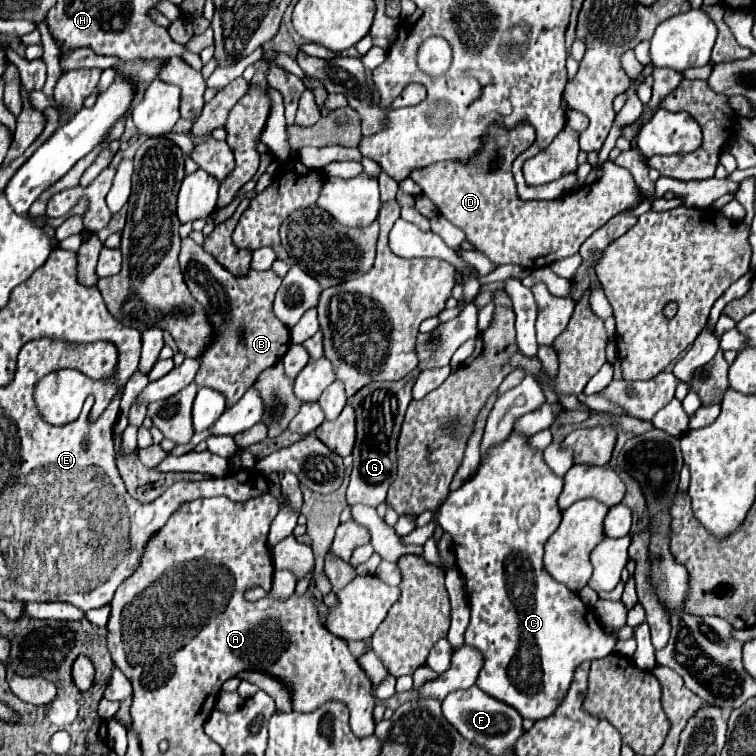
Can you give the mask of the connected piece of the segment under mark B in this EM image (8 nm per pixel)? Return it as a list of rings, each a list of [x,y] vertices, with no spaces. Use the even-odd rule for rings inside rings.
[[[191,237],[181,241],[179,265],[193,299],[203,305],[213,327],[211,343],[199,355],[201,367],[195,383],[219,391],[227,407],[231,407],[255,383],[259,373],[281,361],[289,349],[289,329],[273,315],[273,297],[281,285],[281,277],[273,271],[253,269],[247,275],[231,275]]]

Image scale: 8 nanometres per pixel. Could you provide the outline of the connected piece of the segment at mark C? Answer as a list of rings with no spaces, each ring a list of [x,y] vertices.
[[[511,433],[501,447],[495,447],[485,459],[481,459],[479,469],[469,483],[463,483],[463,487],[449,493],[439,517],[433,517],[427,525],[401,537],[403,545],[423,545],[427,537],[434,535],[436,521],[439,521],[441,529],[451,533],[457,567],[465,579],[471,607],[465,645],[475,647],[483,655],[477,685],[487,695],[515,707],[521,717],[533,721],[547,717],[547,713],[561,703],[579,663],[601,659],[613,653],[617,645],[617,635],[603,629],[595,613],[579,599],[579,595],[553,581],[543,569],[543,543],[561,523],[561,511],[557,507],[561,489],[563,479],[553,475],[545,465],[543,453],[527,447],[525,437]]]

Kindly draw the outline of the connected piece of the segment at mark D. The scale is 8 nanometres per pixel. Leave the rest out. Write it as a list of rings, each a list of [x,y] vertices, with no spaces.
[[[527,121],[517,123],[513,129],[493,123],[493,127],[487,127],[481,147],[471,161],[441,161],[411,171],[411,179],[421,187],[423,195],[433,201],[439,215],[463,229],[473,249],[495,265],[513,263],[527,269],[539,269],[575,255],[581,243],[611,217],[649,199],[625,167],[605,161],[601,179],[571,191],[571,195],[553,201],[521,201],[515,189],[511,163],[529,149],[533,141],[535,127]]]

